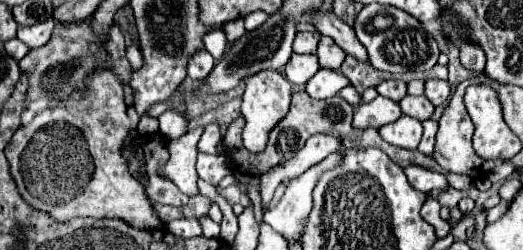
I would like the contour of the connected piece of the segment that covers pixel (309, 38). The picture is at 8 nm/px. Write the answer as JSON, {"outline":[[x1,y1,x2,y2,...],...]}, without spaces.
{"outline":[[298,32,294,38,294,52,298,54,314,54,318,46,320,34,318,32]]}

